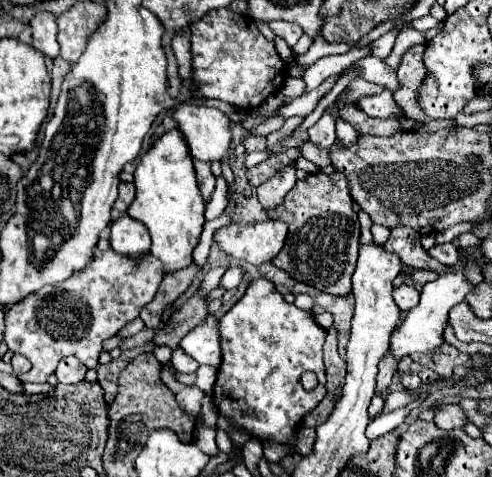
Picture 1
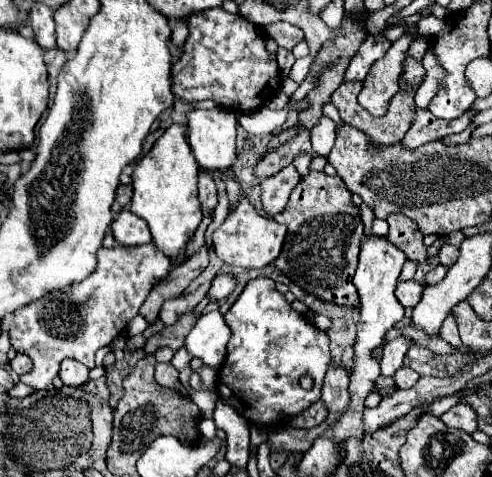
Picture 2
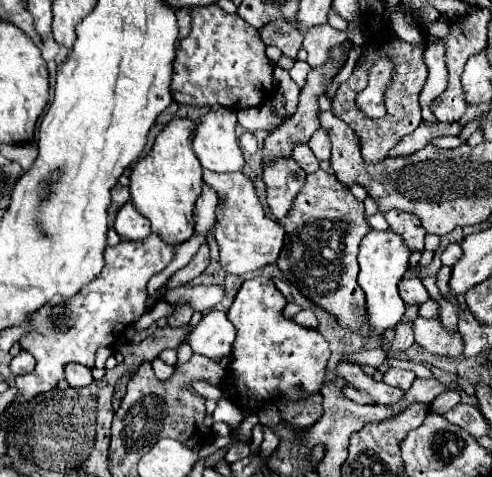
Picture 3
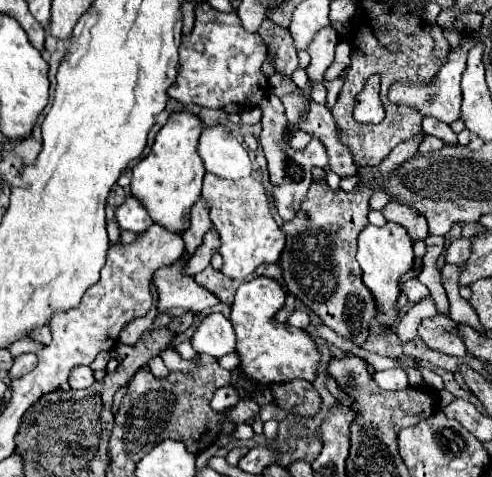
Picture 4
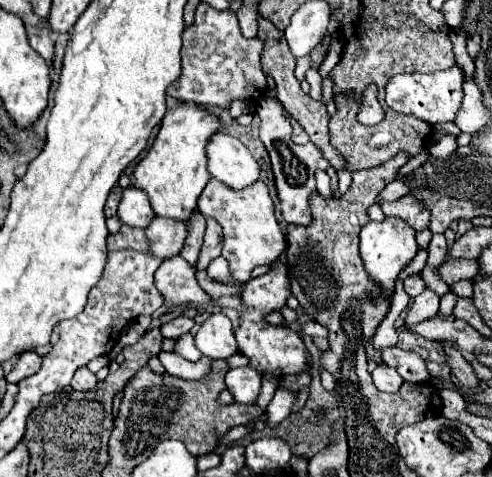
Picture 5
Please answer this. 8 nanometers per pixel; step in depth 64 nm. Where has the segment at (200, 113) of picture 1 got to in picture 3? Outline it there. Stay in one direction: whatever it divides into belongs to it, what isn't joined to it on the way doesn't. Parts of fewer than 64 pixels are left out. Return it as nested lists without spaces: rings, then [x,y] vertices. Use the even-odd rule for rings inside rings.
[[[232,108],[210,110],[206,116],[202,116],[194,136],[194,152],[202,168],[212,172],[244,170],[244,152],[234,134],[237,124],[237,112]]]

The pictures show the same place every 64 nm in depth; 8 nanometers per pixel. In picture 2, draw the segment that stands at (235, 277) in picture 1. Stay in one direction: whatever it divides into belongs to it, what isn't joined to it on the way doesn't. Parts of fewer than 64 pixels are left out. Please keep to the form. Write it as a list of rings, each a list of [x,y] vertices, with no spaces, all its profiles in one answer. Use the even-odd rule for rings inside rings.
[[[222,274],[222,276],[218,276],[218,278],[212,282],[206,298],[208,298],[210,302],[220,302],[220,300],[224,300],[224,298],[234,290],[234,286],[236,286],[234,278],[232,278],[230,274]]]

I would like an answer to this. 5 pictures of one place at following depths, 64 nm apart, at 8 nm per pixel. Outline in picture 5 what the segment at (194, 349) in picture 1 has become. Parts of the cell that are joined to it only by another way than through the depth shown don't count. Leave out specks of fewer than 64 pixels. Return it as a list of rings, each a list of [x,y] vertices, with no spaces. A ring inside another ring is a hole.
[[[212,314],[194,336],[196,348],[204,356],[210,358],[230,358],[238,354],[238,346],[234,340],[234,326],[226,314]]]

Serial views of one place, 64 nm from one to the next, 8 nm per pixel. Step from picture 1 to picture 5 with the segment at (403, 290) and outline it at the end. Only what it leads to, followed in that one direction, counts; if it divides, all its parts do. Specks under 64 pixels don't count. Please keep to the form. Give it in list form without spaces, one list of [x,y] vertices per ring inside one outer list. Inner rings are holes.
[[[410,274],[410,276],[404,280],[404,290],[406,290],[406,294],[412,296],[412,298],[418,296],[424,288],[426,288],[426,284],[424,284],[424,280],[422,280],[420,274]]]

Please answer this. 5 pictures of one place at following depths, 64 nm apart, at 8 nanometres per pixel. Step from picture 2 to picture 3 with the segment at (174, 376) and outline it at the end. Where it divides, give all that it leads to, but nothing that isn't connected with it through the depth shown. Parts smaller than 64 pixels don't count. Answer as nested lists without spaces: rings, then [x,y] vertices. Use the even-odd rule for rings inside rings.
[[[156,358],[156,360],[152,362],[152,368],[154,368],[154,374],[156,374],[160,380],[166,380],[166,378],[172,376],[172,372],[174,372],[174,368],[168,366],[168,364],[164,364],[160,358]]]

